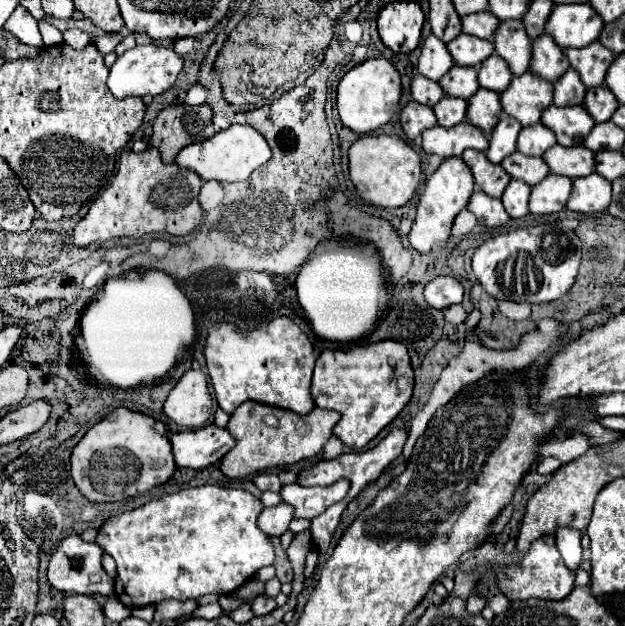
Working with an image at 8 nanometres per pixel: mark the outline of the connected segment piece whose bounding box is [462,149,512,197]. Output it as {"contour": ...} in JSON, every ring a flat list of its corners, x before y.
{"contour":[[468,149,464,151,462,159,466,161,466,165,472,169,472,175,476,179,476,183,482,187,484,193,492,195,492,197,502,197,504,189,510,183,510,175,502,169,502,165,494,165,486,159,486,155,482,151,476,149]]}

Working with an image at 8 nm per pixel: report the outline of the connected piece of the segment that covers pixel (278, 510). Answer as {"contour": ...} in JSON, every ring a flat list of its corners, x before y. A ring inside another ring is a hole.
{"contour":[[280,503,276,507,264,509,256,523,260,531,264,531,268,537,278,537,288,529,288,523,292,521,292,513,294,509,288,503]]}

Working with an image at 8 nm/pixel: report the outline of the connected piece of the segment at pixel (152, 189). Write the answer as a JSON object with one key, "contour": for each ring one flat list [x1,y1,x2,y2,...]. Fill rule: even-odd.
{"contour":[[148,147,142,153,122,151,120,165,114,181,108,189,92,203,86,217,74,227,74,245,86,247,94,241,108,241,118,237,142,237,152,233,186,235,202,221,202,207,198,193,202,177,190,169,166,165,160,159,156,147]]}

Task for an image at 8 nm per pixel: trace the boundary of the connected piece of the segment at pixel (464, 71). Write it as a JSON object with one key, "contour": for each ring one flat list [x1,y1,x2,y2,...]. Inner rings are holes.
{"contour":[[454,65,452,71,448,71,438,83,442,85,446,95,462,97,462,99,470,99,480,89,478,73,476,73,474,67]]}

